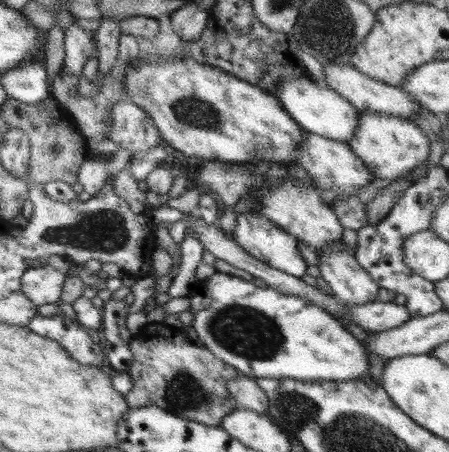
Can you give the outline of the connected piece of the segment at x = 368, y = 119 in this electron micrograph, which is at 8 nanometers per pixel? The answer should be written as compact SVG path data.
M362 113L353 139L346 142L378 179L398 179L420 166L430 154L430 141L412 120L380 113Z

